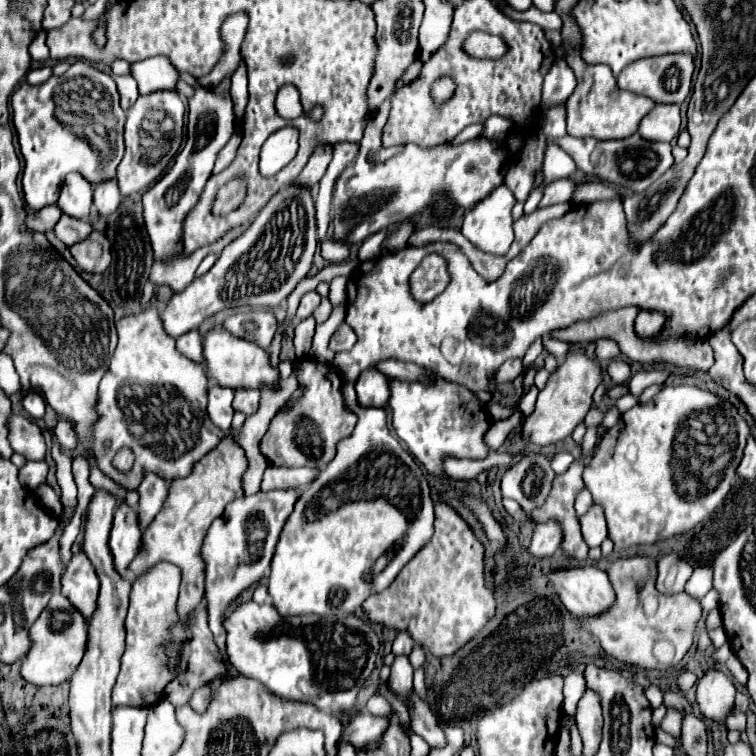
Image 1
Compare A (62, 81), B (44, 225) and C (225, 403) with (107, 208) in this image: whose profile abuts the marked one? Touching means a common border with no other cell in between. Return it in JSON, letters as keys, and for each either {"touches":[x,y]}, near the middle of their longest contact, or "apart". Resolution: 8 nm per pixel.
{"A":{"touches":[103,178]},"B":"apart","C":"apart"}

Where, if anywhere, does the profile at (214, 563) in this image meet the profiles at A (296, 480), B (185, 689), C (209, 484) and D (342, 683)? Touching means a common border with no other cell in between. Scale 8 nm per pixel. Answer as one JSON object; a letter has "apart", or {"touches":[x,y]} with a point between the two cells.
{"A":{"touches":[280,489]},"B":{"touches":[210,629]},"C":{"touches":[203,540]},"D":{"touches":[226,633]}}

